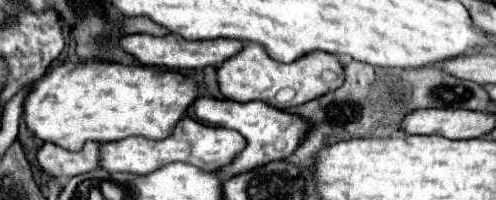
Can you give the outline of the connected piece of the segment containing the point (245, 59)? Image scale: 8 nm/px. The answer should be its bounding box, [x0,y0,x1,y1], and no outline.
[217,43,343,109]

